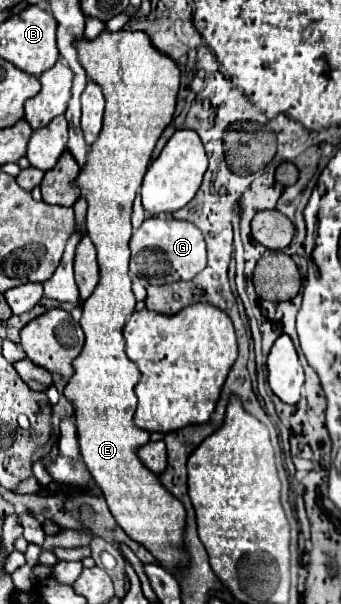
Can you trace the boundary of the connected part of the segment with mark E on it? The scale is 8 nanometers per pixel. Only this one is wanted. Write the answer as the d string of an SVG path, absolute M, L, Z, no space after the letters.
M103 31L93 41L79 41L77 45L79 63L95 81L105 95L105 119L103 119L103 131L93 147L89 147L87 165L77 177L77 185L81 187L81 193L85 189L85 199L89 203L87 209L87 235L91 237L95 249L97 249L97 261L99 261L99 285L95 287L93 295L83 303L83 317L81 327L85 333L85 347L81 355L73 361L75 375L71 377L69 385L65 387L65 395L75 405L75 423L77 423L77 439L81 447L81 457L89 469L89 473L95 479L95 485L101 489L101 493L107 499L109 511L115 517L117 525L139 545L143 545L157 563L171 571L181 573L189 567L189 553L185 549L183 531L185 531L185 507L183 503L173 497L163 483L159 481L159 475L151 473L137 457L139 447L149 443L149 433L139 429L133 423L133 413L137 405L135 385L139 381L139 369L135 369L135 363L129 361L125 355L125 337L123 327L131 313L135 311L135 297L131 291L131 277L129 277L129 239L131 239L131 205L137 195L137 189L141 187L143 175L147 171L153 147L163 133L163 129L171 123L173 111L175 111L175 99L179 91L179 69L177 65L163 53L159 53L149 37L141 31L117 31L107 33Z

